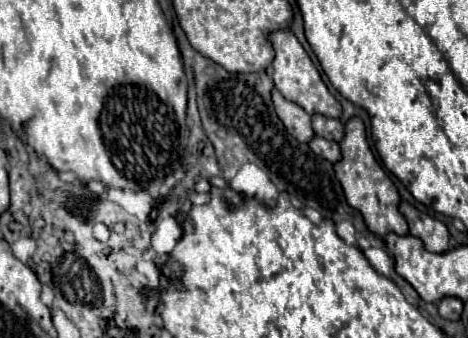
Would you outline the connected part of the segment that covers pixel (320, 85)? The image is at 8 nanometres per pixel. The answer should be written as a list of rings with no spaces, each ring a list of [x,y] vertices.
[[[285,29],[285,31],[271,33],[269,39],[271,39],[271,45],[275,49],[275,59],[271,65],[273,67],[273,81],[275,81],[275,87],[281,91],[281,95],[287,101],[293,101],[299,107],[303,107],[309,115],[319,113],[325,117],[339,117],[341,115],[339,101],[329,93],[327,85],[321,81],[317,67],[313,65],[311,57],[303,49],[303,45],[297,41],[297,37],[289,29]]]

